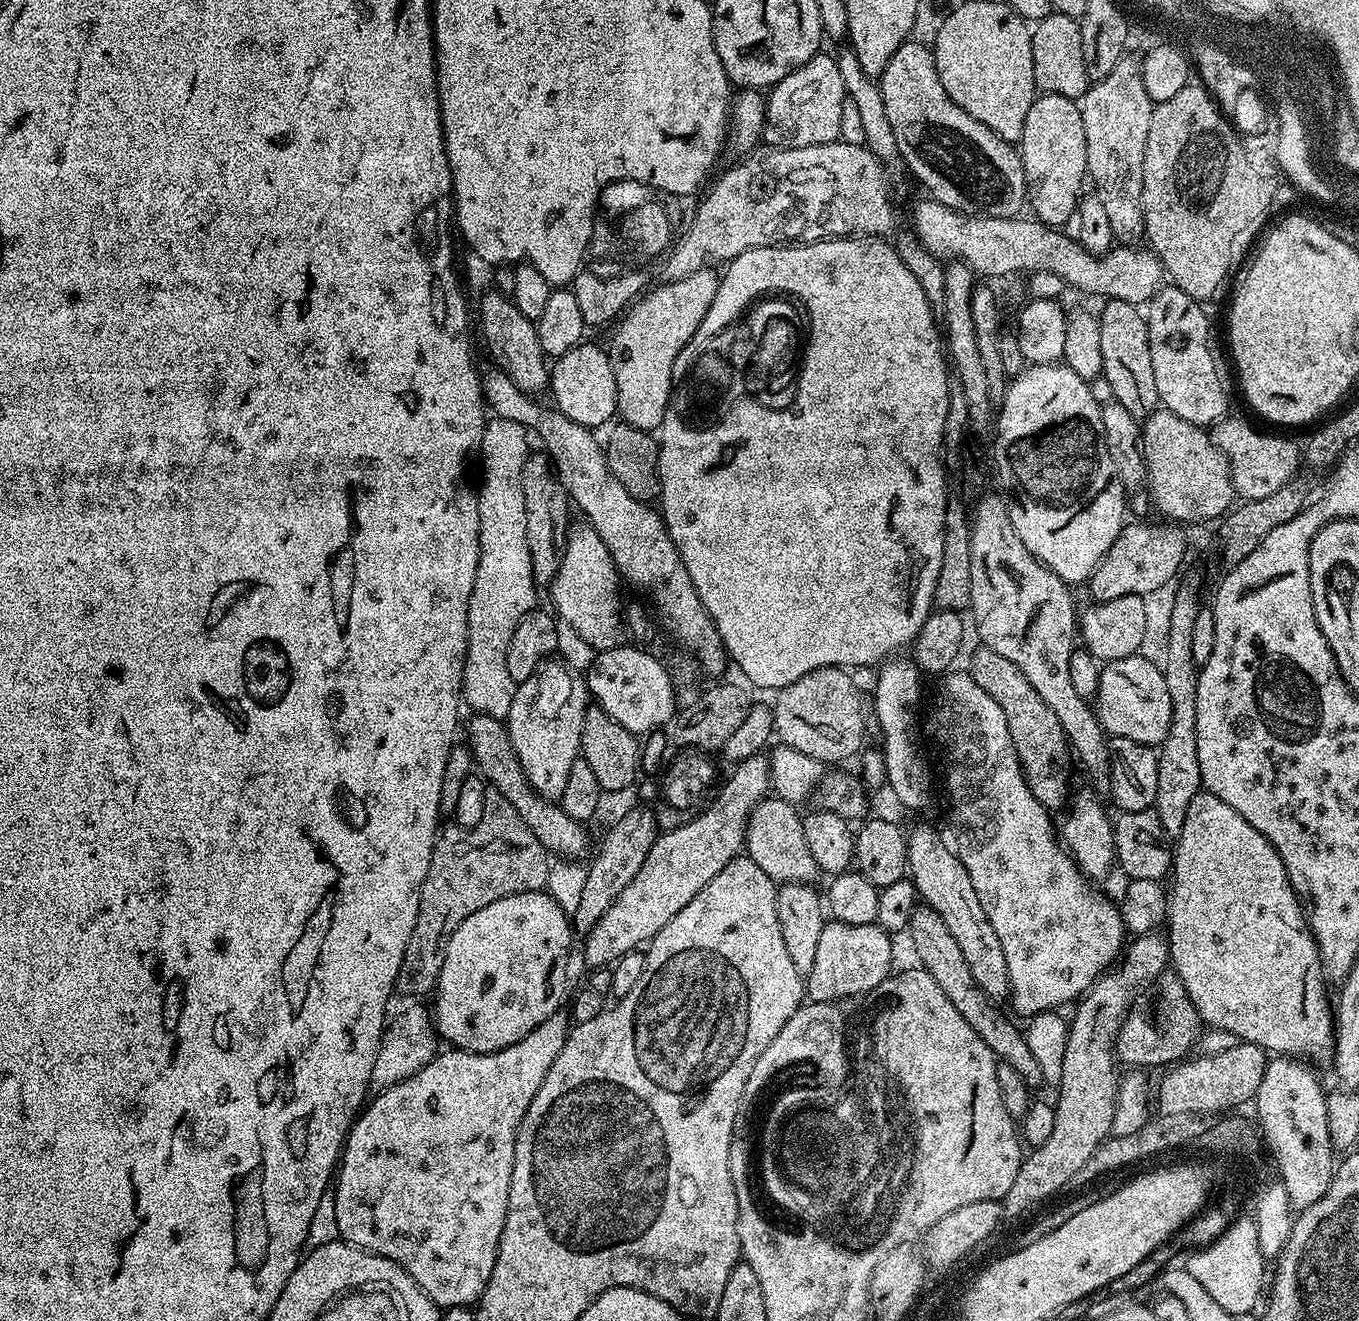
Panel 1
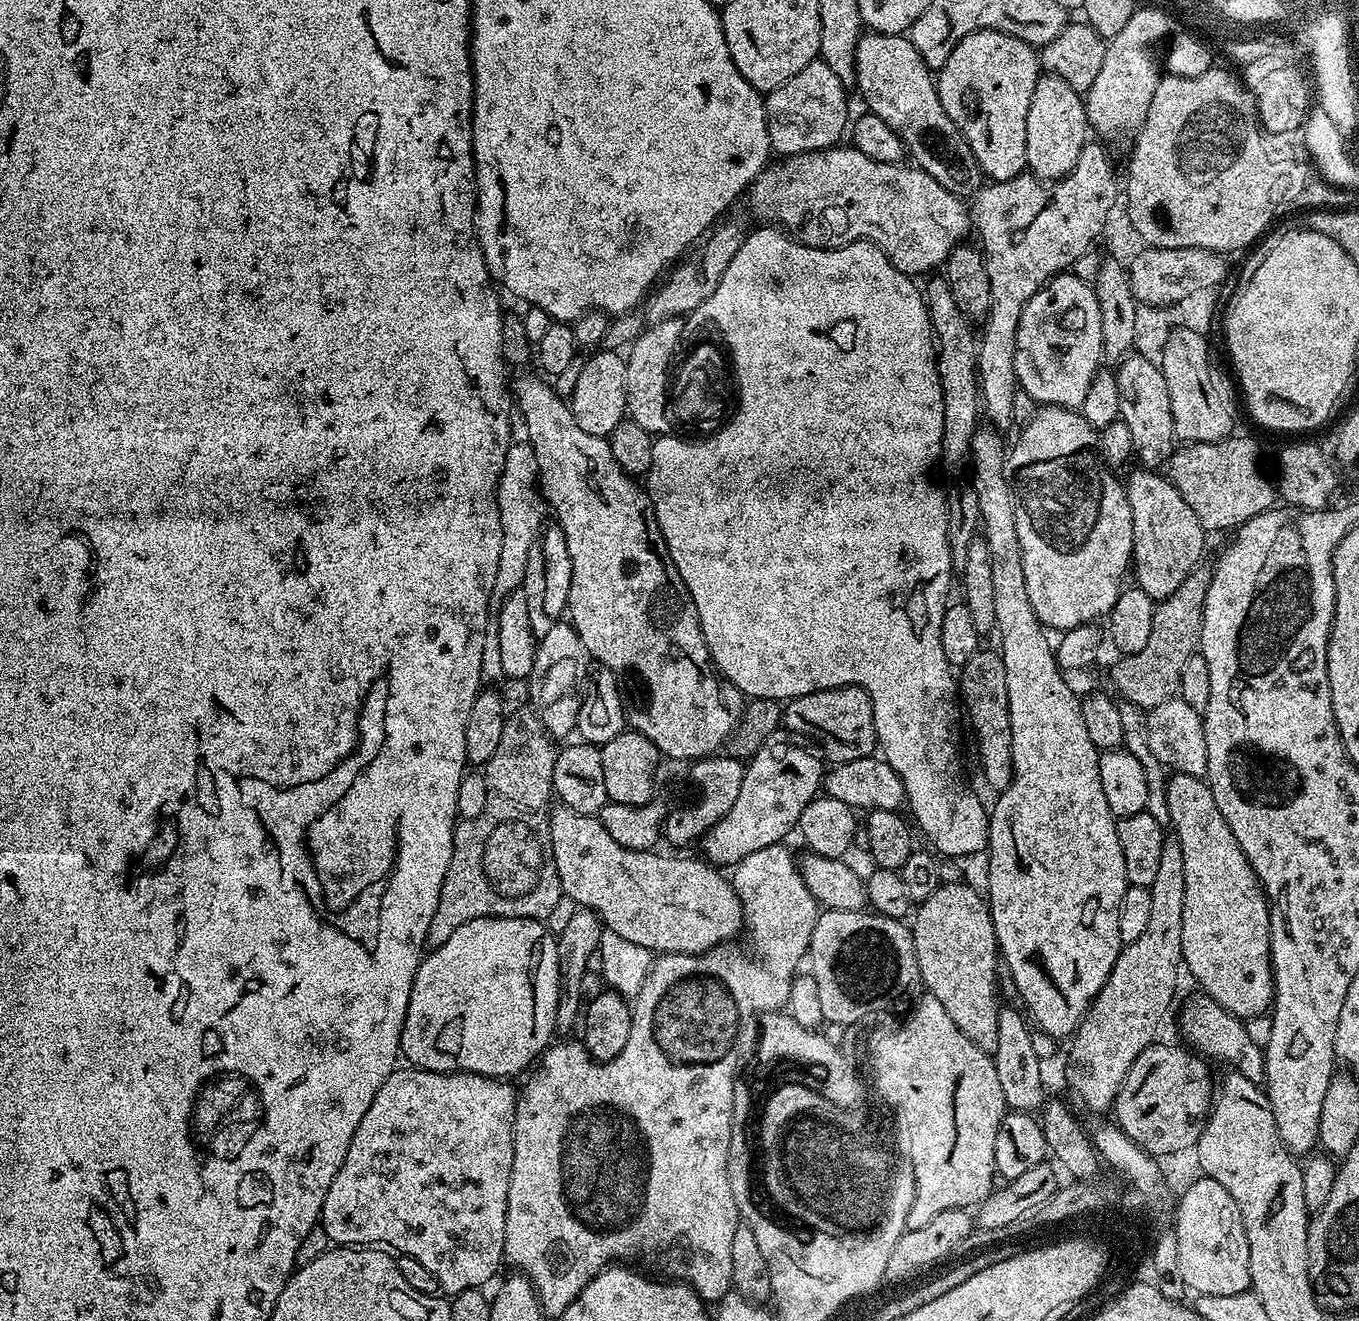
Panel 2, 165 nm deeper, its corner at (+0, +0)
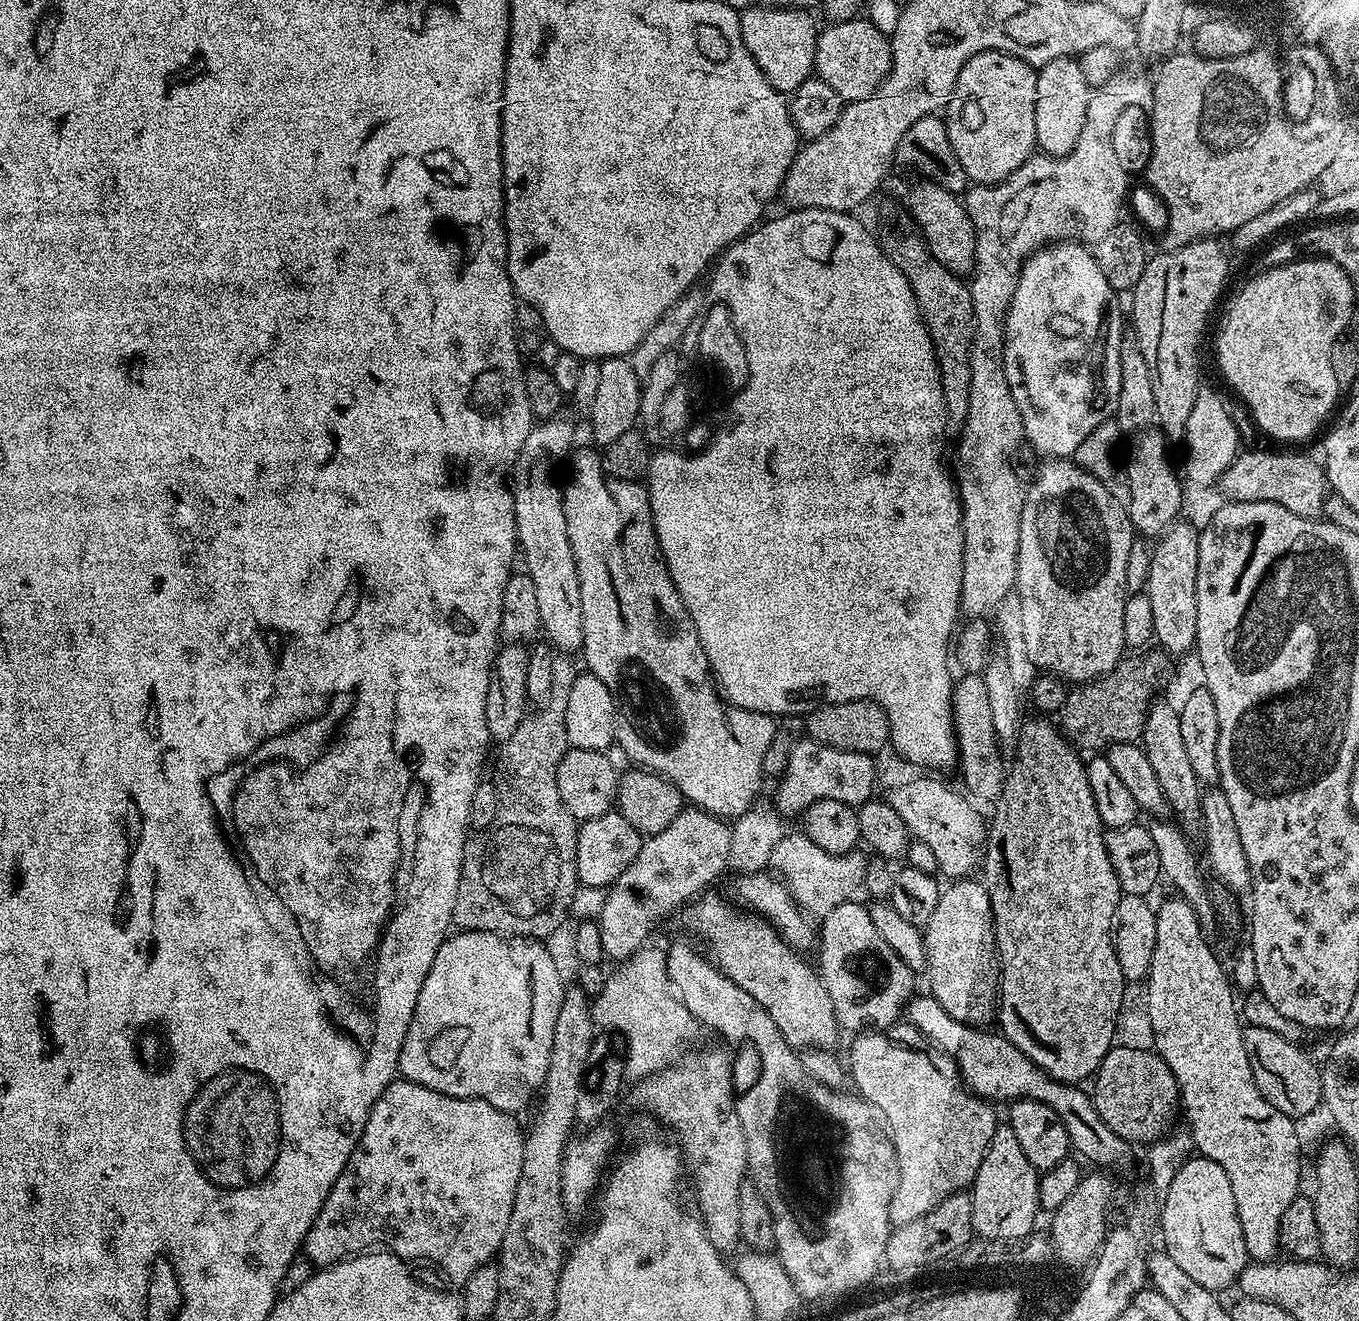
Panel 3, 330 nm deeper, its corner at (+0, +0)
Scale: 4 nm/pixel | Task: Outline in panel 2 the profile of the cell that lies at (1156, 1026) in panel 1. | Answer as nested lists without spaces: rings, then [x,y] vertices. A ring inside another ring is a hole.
[[[1197,994],[1180,1012],[1180,1032],[1189,1040],[1193,1049],[1199,1050],[1205,1057],[1213,1056],[1216,1060],[1225,1060],[1235,1071],[1246,1078],[1260,1082],[1264,1078],[1264,1049],[1251,1041],[1247,1023],[1241,1017],[1230,1014],[1218,1002],[1209,996]]]

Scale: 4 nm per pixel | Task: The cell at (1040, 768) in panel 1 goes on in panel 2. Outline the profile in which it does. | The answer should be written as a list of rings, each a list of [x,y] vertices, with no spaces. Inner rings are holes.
[[[981,650],[974,653],[970,662],[966,662],[959,669],[958,691],[963,711],[966,713],[967,723],[968,720],[972,723],[972,728],[976,731],[976,740],[980,743],[980,768],[984,771],[984,780],[993,788],[993,793],[1002,793],[1012,781],[1012,734],[1010,730],[1010,706],[1006,692],[1006,670],[999,651]]]

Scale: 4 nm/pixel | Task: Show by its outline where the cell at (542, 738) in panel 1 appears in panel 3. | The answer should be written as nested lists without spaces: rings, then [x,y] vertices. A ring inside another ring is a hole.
[[[557,414],[533,425],[514,465],[512,489],[517,543],[521,555],[526,556],[525,569],[537,587],[543,635],[553,649],[564,654],[576,654],[584,646],[581,584],[566,531],[563,489],[554,476],[554,469],[571,453],[570,446],[574,440],[574,422],[564,415]]]

